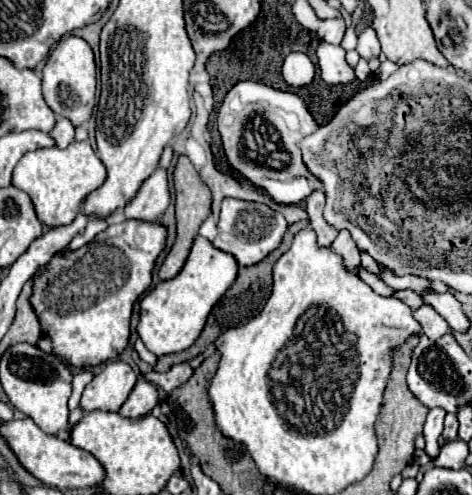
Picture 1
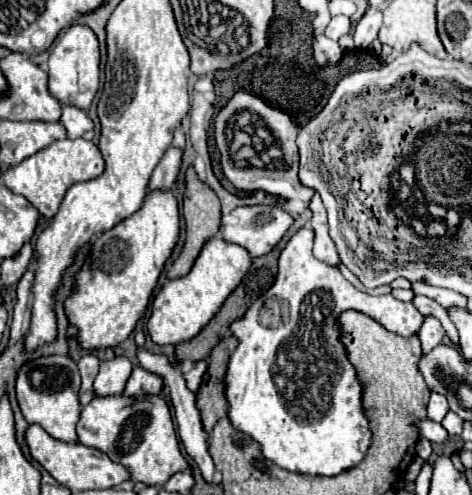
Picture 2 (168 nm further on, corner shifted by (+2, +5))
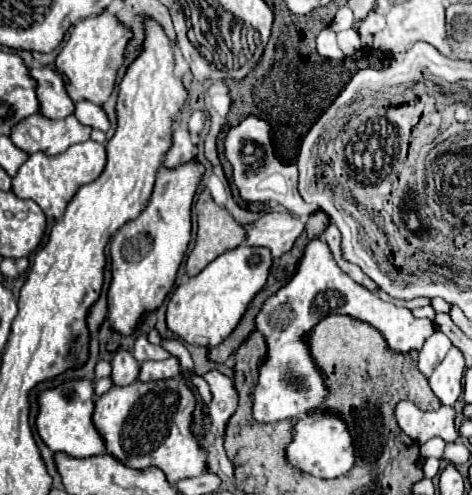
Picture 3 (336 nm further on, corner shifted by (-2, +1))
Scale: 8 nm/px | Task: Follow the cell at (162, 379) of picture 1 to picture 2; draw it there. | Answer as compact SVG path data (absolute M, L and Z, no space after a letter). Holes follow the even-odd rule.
M202 359L202 361L194 363L194 367L192 367L190 371L186 371L186 373L184 373L186 385L188 385L188 389L190 389L192 393L194 393L194 391L198 391L198 385L200 385L200 381L202 381L202 375L204 375L206 367L208 367L208 363Z

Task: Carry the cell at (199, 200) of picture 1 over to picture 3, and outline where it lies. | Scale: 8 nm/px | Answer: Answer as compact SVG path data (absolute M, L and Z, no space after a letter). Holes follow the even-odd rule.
M204 189L204 191L200 193L198 201L196 201L196 215L198 215L198 237L196 237L194 249L190 251L190 255L188 255L188 259L186 259L186 273L188 273L190 277L192 277L192 275L198 275L198 273L200 273L210 261L214 261L218 255L234 249L234 247L238 247L238 245L242 245L242 243L246 241L246 231L244 231L244 227L242 227L238 221L234 221L234 217L232 217L226 209L222 209L222 207L218 207L218 205L214 203L214 199L212 199L212 195L210 195L208 189Z

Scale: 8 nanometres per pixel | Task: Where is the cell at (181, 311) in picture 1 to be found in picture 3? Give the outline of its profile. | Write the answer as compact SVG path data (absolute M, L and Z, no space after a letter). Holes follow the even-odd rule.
M240 245L222 253L172 293L166 309L168 329L190 345L216 347L240 323L250 299L254 299L254 295L264 287L270 267L272 255L266 247Z

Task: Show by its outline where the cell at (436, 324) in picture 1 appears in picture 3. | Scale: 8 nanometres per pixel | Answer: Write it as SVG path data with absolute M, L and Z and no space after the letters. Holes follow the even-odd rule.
M434 331L426 339L426 343L424 343L424 347L422 347L420 355L418 355L418 369L422 371L424 377L432 375L434 367L444 359L444 355L446 355L446 351L450 347L452 347L450 339L444 333L440 333L440 331Z

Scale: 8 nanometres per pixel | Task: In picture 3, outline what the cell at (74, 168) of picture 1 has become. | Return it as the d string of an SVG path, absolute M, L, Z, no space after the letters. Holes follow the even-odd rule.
M92 139L86 143L72 145L68 151L54 155L54 157L42 155L42 153L32 153L28 157L28 161L20 167L18 175L12 179L12 191L20 199L36 201L48 219L60 219L64 215L70 199L76 195L76 191L82 185L94 181L104 171L104 165L106 165L106 149L104 149L104 145L100 145Z

